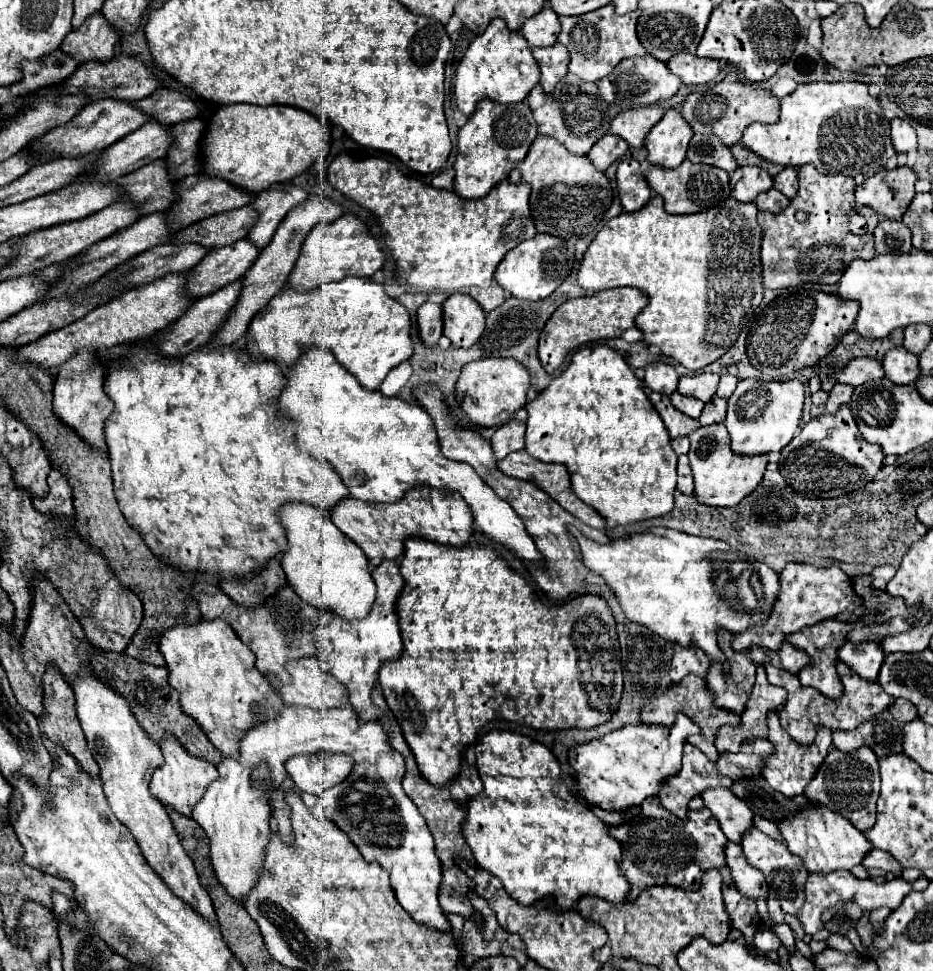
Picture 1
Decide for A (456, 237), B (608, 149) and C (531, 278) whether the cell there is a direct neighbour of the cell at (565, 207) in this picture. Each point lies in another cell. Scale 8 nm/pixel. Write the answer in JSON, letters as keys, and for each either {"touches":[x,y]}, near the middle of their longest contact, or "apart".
{"A":{"touches":[528,201]},"B":{"touches":[594,165]},"C":{"touches":[554,236]}}

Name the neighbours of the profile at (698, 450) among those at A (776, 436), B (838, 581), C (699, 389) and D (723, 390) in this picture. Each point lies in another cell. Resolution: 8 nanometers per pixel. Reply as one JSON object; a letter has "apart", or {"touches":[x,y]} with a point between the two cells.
{"A":{"touches":[733,450]},"B":"apart","C":"apart","D":"apart"}

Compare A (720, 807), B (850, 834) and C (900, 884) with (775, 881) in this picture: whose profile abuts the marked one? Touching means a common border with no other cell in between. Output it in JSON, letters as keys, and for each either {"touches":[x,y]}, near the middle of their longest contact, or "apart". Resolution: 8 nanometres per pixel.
{"A":{"touches":[744,834]},"B":{"touches":[796,856]},"C":{"touches":[803,895]}}

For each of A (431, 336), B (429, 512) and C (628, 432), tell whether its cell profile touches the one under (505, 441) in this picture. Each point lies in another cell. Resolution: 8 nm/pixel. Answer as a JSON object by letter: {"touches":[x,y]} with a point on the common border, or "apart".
{"A":"apart","B":"apart","C":{"touches":[524,435]}}

